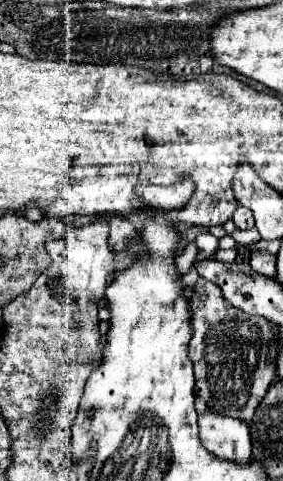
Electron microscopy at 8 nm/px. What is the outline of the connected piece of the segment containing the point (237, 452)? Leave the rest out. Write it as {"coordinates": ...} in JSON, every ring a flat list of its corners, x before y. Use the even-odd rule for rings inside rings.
{"coordinates":[[207,411,201,413,201,441,217,457,231,461,249,461,251,435,245,421]]}

